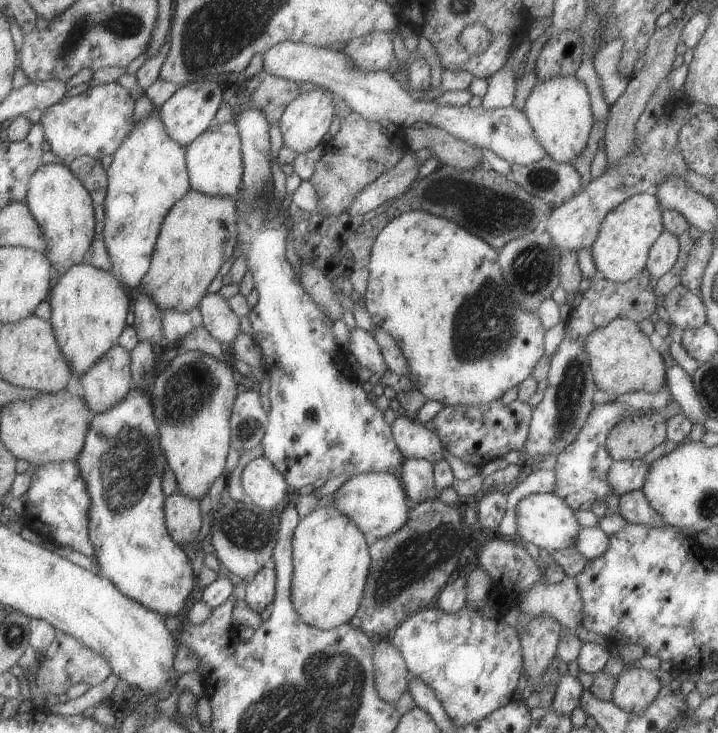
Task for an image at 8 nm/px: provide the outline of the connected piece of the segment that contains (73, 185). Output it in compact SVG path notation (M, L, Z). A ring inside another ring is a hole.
M41 164L29 178L23 202L42 231L43 239L46 241L45 256L54 268L61 266L67 270L72 265L88 261L94 238L92 201L87 190L67 166Z

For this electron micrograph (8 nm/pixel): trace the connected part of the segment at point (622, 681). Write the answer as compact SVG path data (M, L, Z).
M636 664L616 677L609 701L620 710L639 713L652 703L661 686L655 672Z

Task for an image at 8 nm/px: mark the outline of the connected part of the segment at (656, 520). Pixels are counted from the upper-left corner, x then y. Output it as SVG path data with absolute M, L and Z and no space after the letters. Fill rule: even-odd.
M641 490L630 491L619 495L618 514L633 525L644 525L650 528L663 527L665 523L651 508Z

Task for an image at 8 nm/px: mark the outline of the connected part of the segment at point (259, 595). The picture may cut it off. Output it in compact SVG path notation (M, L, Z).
M261 568L251 582L245 584L244 602L248 608L257 614L261 613L274 598L276 577L271 568Z

